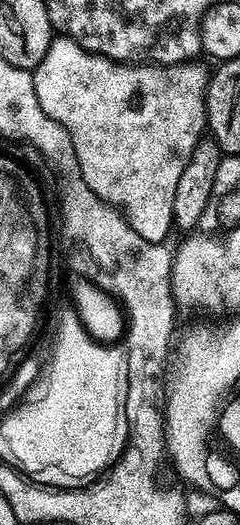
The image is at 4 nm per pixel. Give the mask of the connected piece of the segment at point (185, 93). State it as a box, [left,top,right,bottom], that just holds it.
[32,37,208,242]

